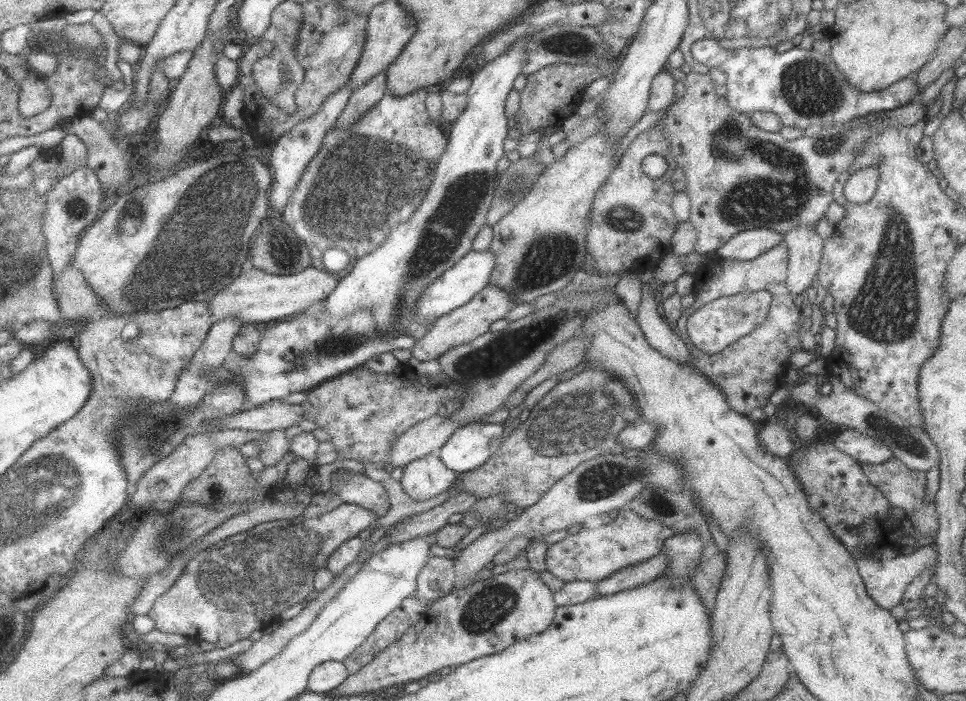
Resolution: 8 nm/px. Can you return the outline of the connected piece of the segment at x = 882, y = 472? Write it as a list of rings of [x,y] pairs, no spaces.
[[[891,457],[882,464],[859,464],[862,474],[874,484],[888,500],[890,506],[895,506],[904,510],[907,514],[906,519],[910,521],[911,527],[915,529],[915,537],[936,536],[937,515],[934,511],[934,500],[924,502],[924,486],[926,483],[925,473],[913,471],[906,468],[897,458]]]

